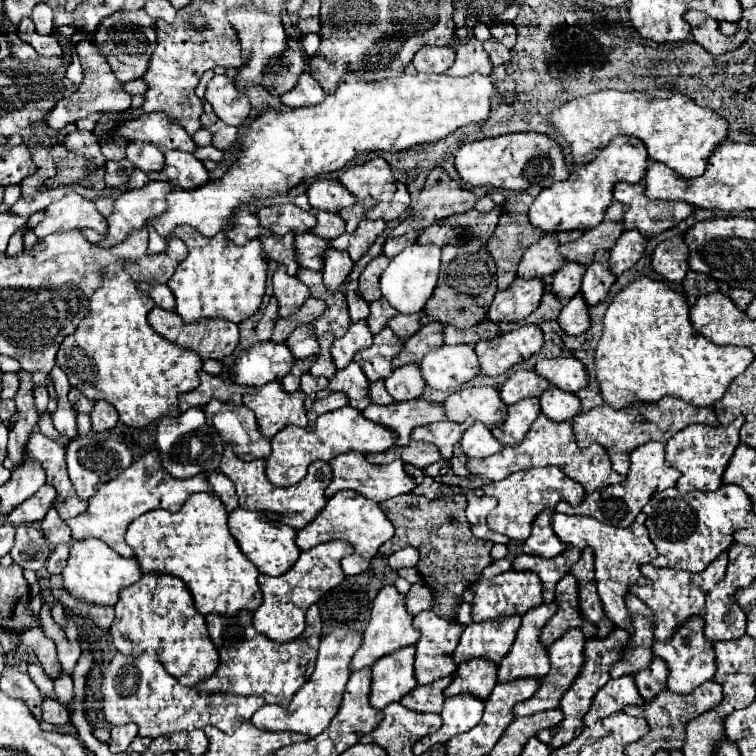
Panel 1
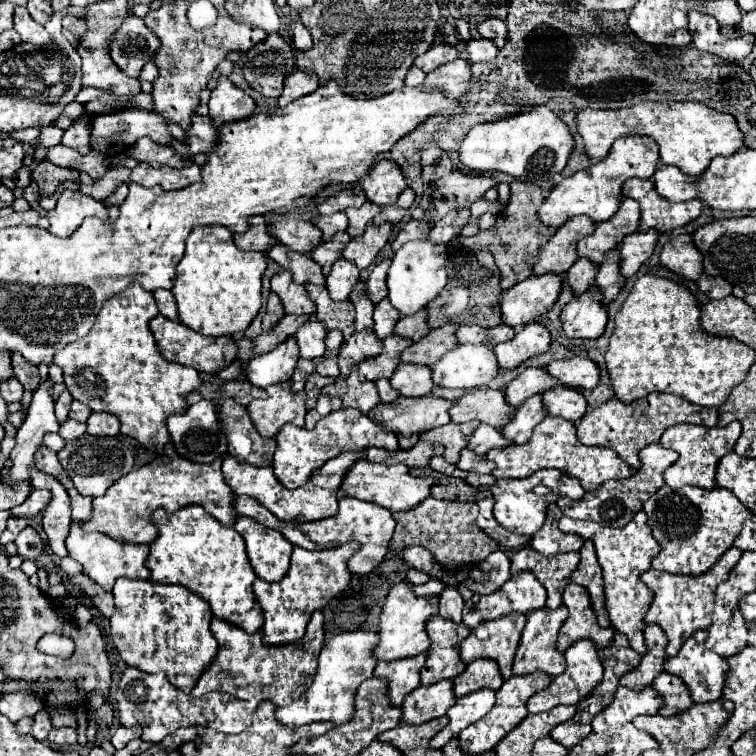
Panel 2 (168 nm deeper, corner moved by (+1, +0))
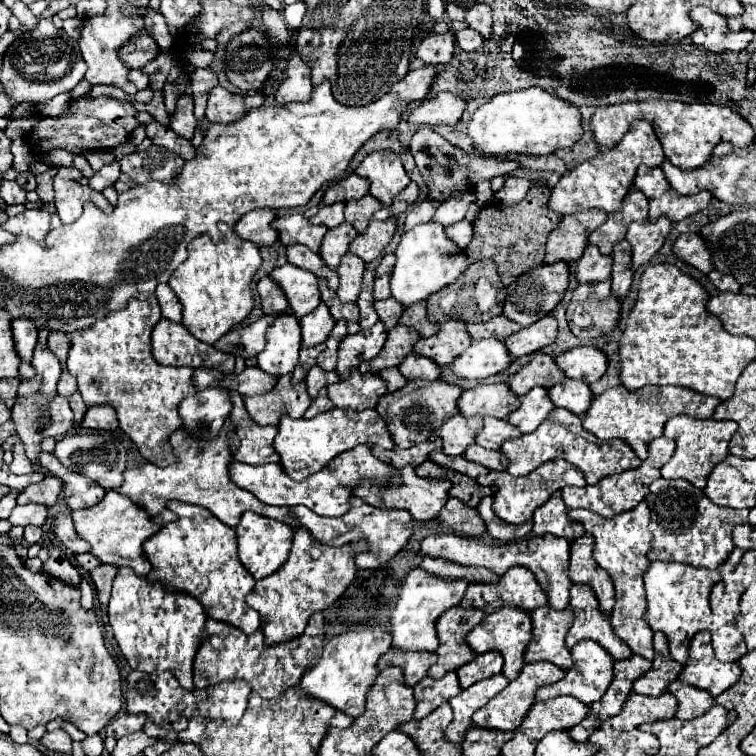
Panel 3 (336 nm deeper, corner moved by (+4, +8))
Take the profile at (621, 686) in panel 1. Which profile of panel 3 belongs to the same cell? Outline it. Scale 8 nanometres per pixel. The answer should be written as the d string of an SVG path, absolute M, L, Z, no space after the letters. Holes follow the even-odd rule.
M665 691L665 693L657 695L657 697L629 693L627 701L623 703L623 709L621 709L621 713L619 713L619 715L615 715L615 717L609 717L609 721L603 721L601 726L593 732L588 741L591 743L591 737L593 737L593 743L591 744L595 745L595 743L597 743L597 739L605 739L603 735L617 737L621 731L629 731L629 729L635 729L635 727L639 728L641 723L645 723L645 721L669 719L669 717L673 717L673 715L675 715L675 709L677 709L677 699L675 699L675 697L673 697L669 691Z

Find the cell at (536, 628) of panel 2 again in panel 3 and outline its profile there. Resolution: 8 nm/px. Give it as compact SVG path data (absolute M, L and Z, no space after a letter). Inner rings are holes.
M543 605L531 611L533 637L525 649L525 663L531 661L549 661L561 669L571 667L571 653L565 647L565 633L573 621L571 607L553 609Z

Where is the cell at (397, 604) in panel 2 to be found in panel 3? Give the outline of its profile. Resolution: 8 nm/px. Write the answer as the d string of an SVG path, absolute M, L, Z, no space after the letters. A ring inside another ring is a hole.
M415 567L403 581L401 595L391 611L391 633L393 633L393 649L401 651L435 651L439 645L437 633L435 633L435 621L437 617L449 609L457 607L461 603L461 597L467 589L467 581L457 579L457 581L445 581L437 577L429 577L421 567Z

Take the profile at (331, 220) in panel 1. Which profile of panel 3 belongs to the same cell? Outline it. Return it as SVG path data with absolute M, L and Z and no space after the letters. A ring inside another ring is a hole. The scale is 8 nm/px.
M333 203L333 205L323 205L319 209L317 215L313 215L309 221L313 225L325 225L327 229L333 229L333 227L339 227L345 219L343 219L343 209L345 209L345 203Z

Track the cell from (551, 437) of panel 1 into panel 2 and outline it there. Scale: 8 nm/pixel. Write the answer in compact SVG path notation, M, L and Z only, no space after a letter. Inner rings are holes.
M546 417L532 433L532 439L526 445L508 445L502 449L492 449L486 455L490 461L494 461L498 467L492 473L496 479L524 479L540 469L552 467L560 469L572 477L576 477L586 491L598 489L604 481L608 479L628 479L636 471L630 467L628 475L628 465L618 457L616 451L608 447L586 447L578 441L576 437L576 427L574 423L562 419L562 417Z

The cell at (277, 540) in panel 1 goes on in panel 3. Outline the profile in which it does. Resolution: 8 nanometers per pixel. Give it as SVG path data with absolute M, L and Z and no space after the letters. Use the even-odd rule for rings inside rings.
M247 511L241 515L241 523L237 525L237 537L239 537L239 559L241 559L241 563L245 565L245 569L255 579L263 579L265 575L275 573L287 561L287 555L291 551L293 529L281 521L265 519L263 515Z

